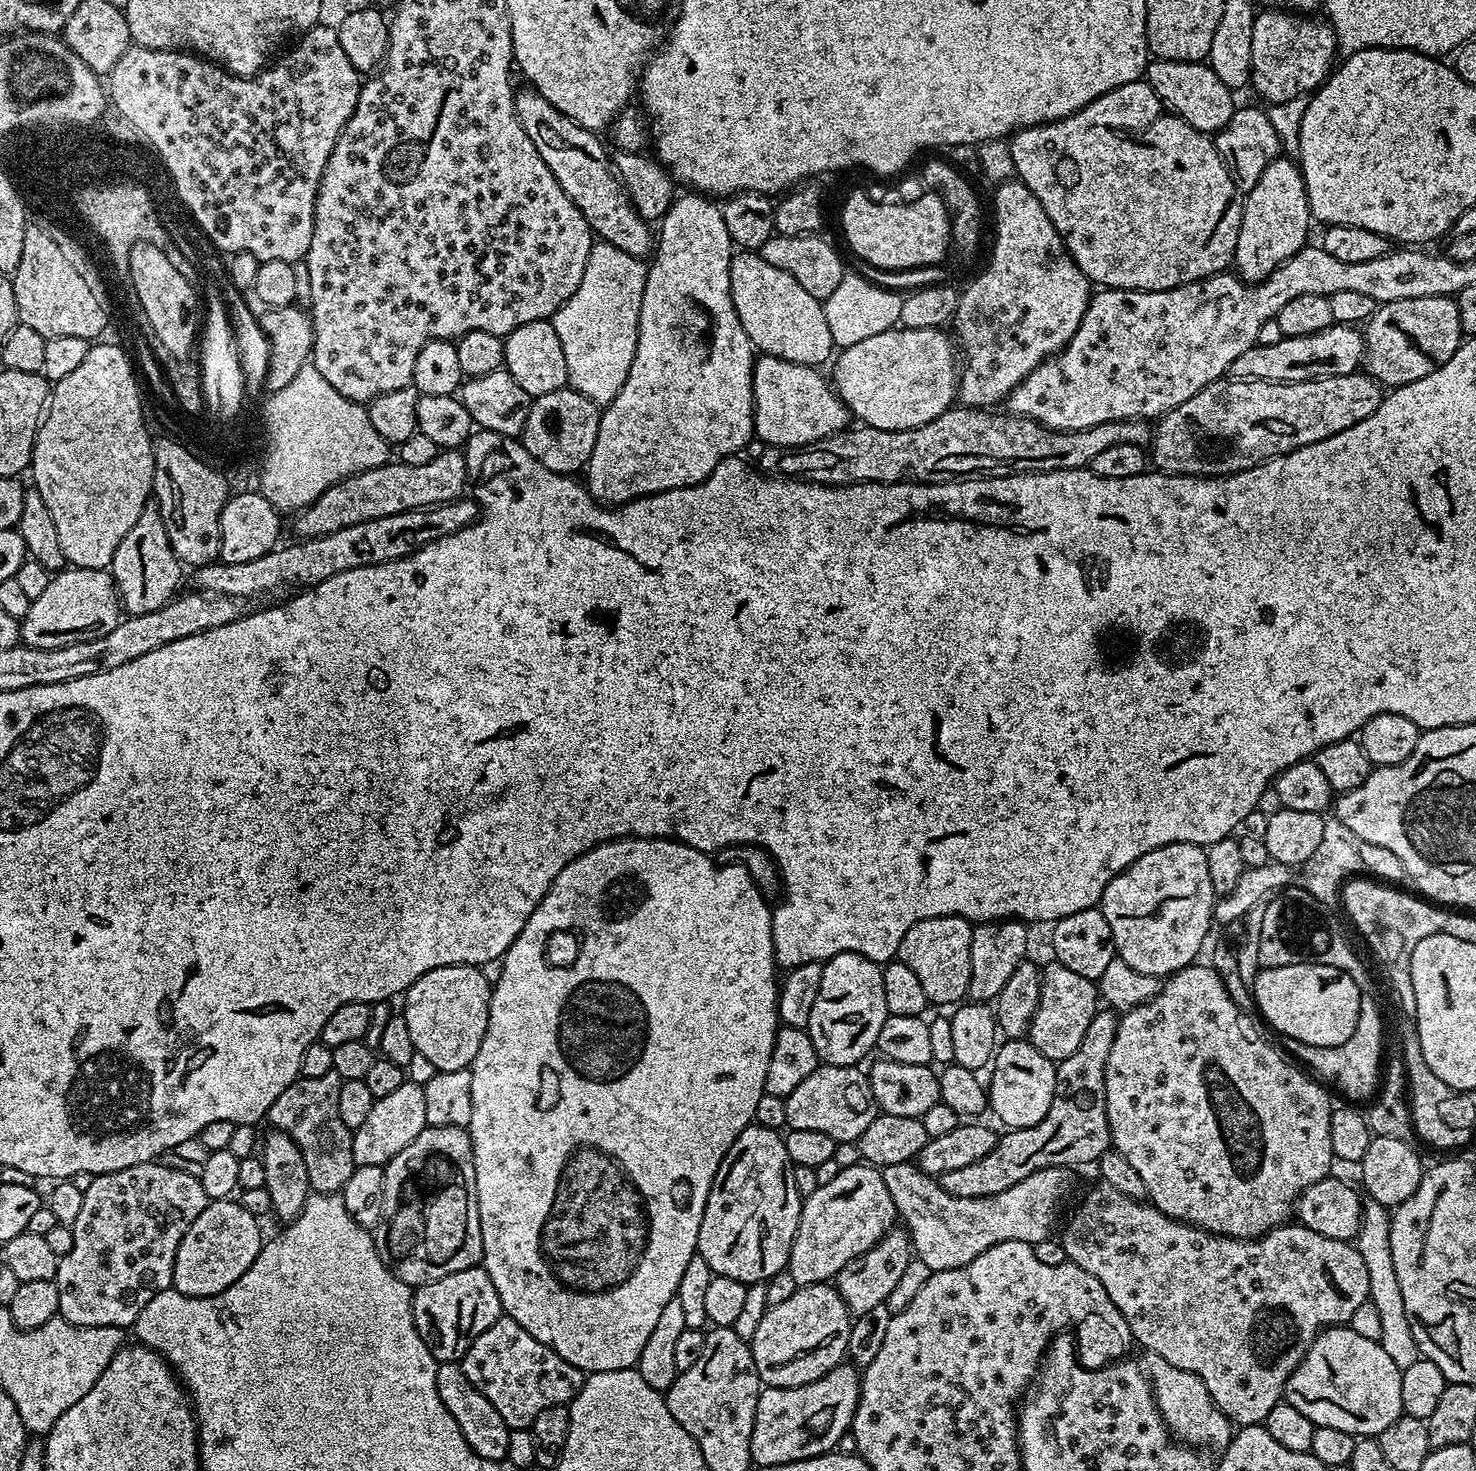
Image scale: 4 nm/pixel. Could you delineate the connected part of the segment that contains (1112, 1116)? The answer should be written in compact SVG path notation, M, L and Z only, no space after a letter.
M1193 962L1188 967L1173 972L1161 983L1160 992L1153 1000L1134 1006L1117 1019L1114 1046L1110 1046L1110 1058L1106 1058L1104 1075L1106 1118L1112 1135L1112 1148L1122 1154L1122 1158L1126 1158L1126 1162L1130 1162L1130 1166L1134 1166L1134 1171L1142 1177L1142 1182L1146 1182L1147 1199L1153 1208L1170 1218L1181 1220L1183 1224L1192 1224L1195 1228L1212 1232L1216 1236L1254 1240L1289 1223L1294 1216L1296 1199L1300 1197L1302 1190L1306 1190L1306 1186L1314 1186L1314 1182L1325 1180L1333 1171L1330 1118L1334 1104L1333 1101L1328 1101L1323 1083L1317 1082L1307 1071L1297 1067L1291 1059L1283 1060L1260 1037L1255 1022L1251 1020L1253 1017L1234 1004L1216 969L1207 963L1200 963Z

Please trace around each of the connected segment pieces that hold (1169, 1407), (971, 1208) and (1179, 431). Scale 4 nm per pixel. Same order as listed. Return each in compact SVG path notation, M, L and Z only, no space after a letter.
M1144 1352L1138 1363L1144 1370L1149 1384L1152 1385L1152 1396L1156 1399L1156 1409L1168 1431L1180 1443L1195 1446L1200 1450L1223 1450L1228 1447L1234 1435L1234 1425L1222 1410L1210 1398L1210 1390L1206 1390L1206 1382L1198 1378L1198 1374L1190 1374L1190 1370L1178 1370L1178 1366L1170 1366L1166 1358L1158 1358L1158 1354Z
M908 1161L881 1169L899 1219L912 1240L915 1257L933 1272L958 1269L990 1246L1004 1241L1034 1245L1051 1237L1060 1202L1070 1184L1067 1167L1046 1167L1000 1194L962 1198L942 1190L939 1181Z
M1353 374L1351 376L1324 376L1320 380L1307 380L1306 382L1290 382L1289 384L1275 384L1274 382L1262 382L1261 380L1233 380L1231 378L1221 378L1207 384L1194 398L1182 402L1172 412L1166 412L1159 417L1157 426L1150 436L1150 460L1159 471L1167 472L1170 476L1228 476L1231 472L1241 472L1247 468L1253 468L1263 464L1265 460L1273 460L1275 456L1284 456L1288 452L1294 451L1302 446L1310 446L1314 442L1322 442L1322 438L1330 438L1358 422L1362 418L1370 418L1374 410L1378 410L1382 399L1381 385L1377 384L1371 376L1367 374Z

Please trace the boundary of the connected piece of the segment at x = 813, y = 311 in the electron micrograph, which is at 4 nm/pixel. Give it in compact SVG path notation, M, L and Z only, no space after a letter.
M737 251L730 262L730 294L738 322L746 330L753 349L757 353L782 358L795 364L824 366L833 359L834 345L830 338L830 326L826 326L824 305L815 300L786 270L770 266L760 257L759 251Z

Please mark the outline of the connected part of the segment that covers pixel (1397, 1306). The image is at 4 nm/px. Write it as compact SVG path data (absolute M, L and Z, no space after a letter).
M1377 1200L1363 1201L1364 1213L1360 1219L1360 1229L1355 1238L1358 1254L1366 1262L1366 1274L1370 1274L1370 1290L1368 1299L1378 1306L1378 1318L1382 1321L1382 1338L1380 1345L1386 1354L1390 1354L1394 1366L1400 1369L1414 1366L1421 1360L1420 1347L1414 1342L1414 1334L1410 1334L1410 1322L1406 1318L1406 1305L1402 1302L1402 1289L1398 1287L1398 1274L1394 1274L1394 1258L1390 1254L1390 1226L1392 1218L1389 1209Z

